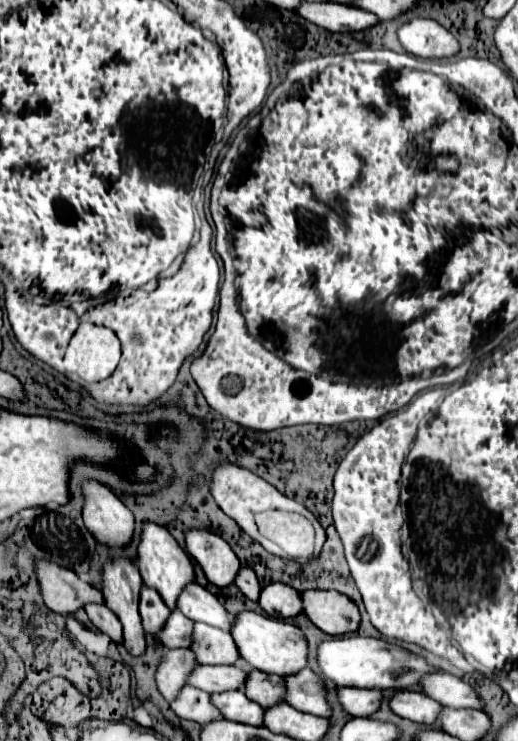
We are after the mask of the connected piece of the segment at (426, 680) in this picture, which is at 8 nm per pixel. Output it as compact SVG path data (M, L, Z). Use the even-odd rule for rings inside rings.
M433 671L419 679L419 687L427 697L439 701L441 705L481 709L481 699L473 691L473 687L463 679L457 679L455 675Z

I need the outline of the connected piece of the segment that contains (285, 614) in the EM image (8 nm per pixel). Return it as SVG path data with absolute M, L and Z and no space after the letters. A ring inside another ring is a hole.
M283 583L267 585L259 595L259 607L275 619L289 619L303 611L303 603L299 593Z

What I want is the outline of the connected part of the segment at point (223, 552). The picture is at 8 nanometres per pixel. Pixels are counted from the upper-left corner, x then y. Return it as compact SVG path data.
M191 527L185 529L185 543L187 553L201 565L209 583L217 587L227 587L233 583L241 563L223 537L207 529Z

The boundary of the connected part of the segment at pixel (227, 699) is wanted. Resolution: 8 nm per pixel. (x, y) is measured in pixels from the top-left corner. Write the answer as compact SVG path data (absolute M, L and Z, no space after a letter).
M223 691L213 693L211 703L217 705L219 713L225 719L247 723L247 725L263 725L263 707L249 701L243 691Z

